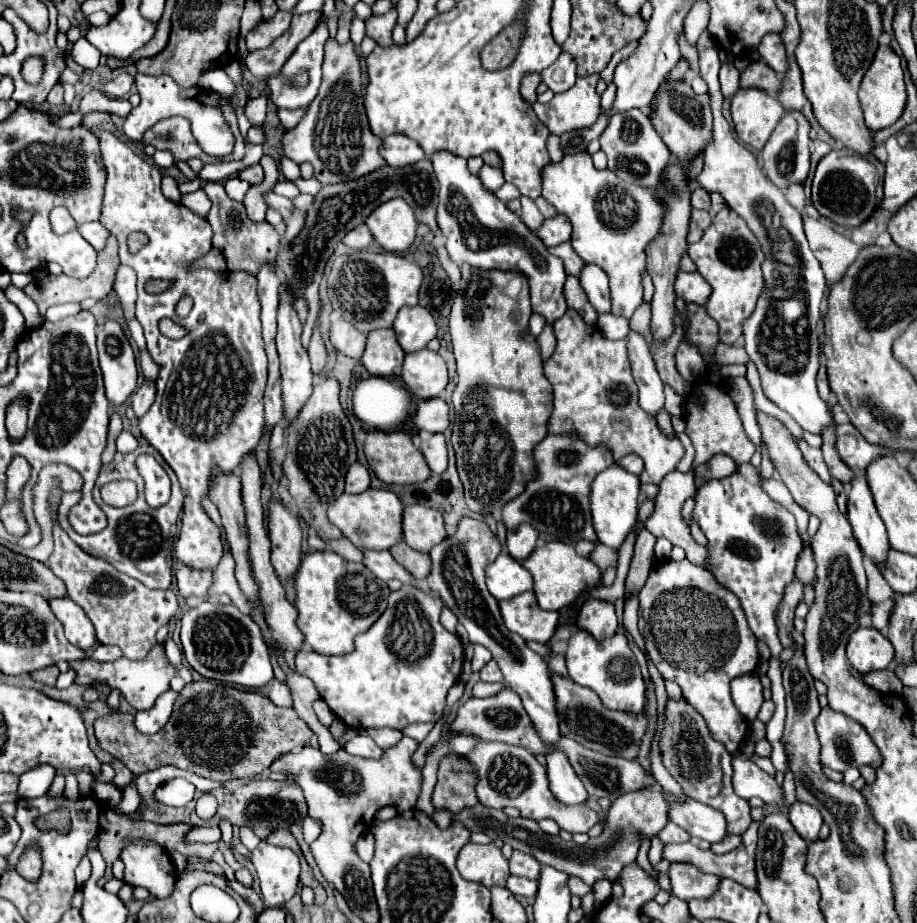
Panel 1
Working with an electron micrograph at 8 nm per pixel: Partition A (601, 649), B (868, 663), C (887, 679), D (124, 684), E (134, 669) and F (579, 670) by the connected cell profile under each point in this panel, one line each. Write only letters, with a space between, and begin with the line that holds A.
A F
B
C
D E

